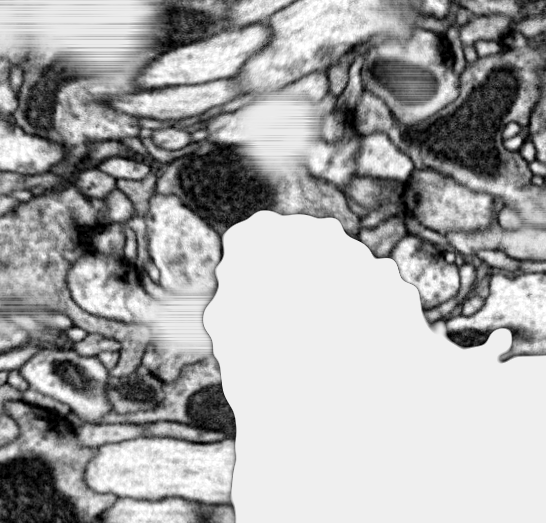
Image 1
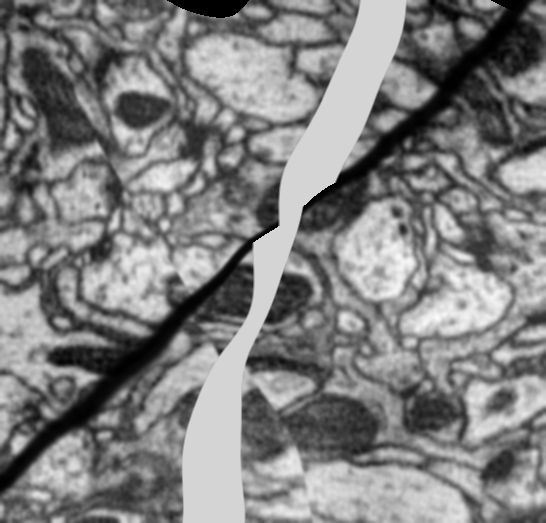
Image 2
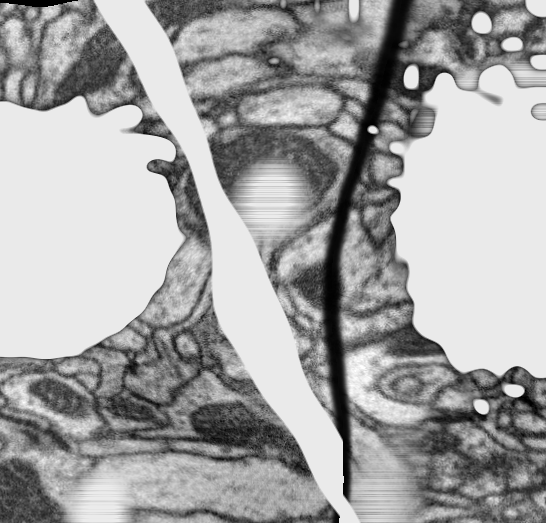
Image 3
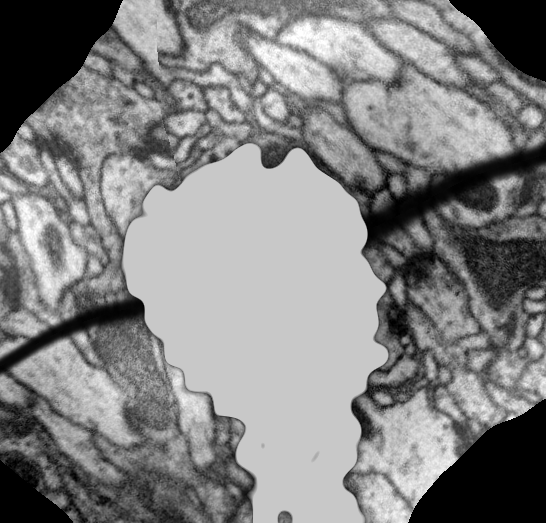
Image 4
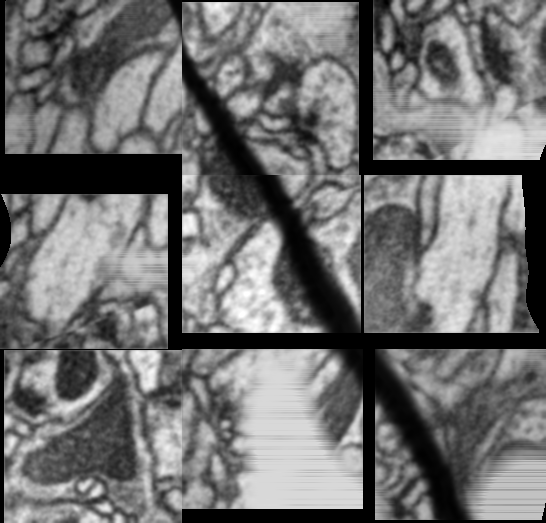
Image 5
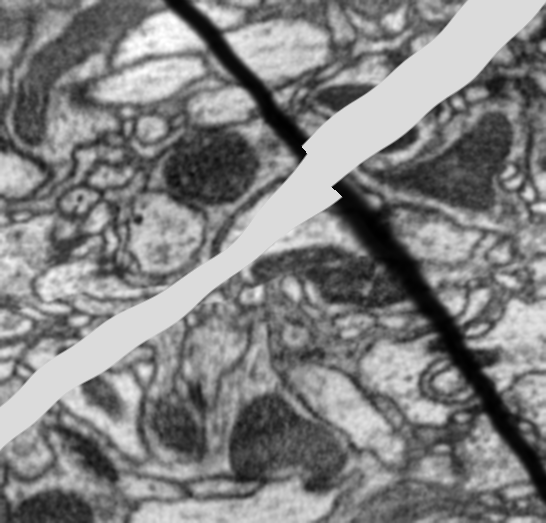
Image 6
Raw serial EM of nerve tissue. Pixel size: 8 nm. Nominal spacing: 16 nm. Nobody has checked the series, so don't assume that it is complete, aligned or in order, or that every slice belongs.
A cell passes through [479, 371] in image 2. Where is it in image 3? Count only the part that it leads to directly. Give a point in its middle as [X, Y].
[75, 365]

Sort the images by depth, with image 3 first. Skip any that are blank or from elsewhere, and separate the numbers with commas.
3, 1, 5, 6, 4, 2

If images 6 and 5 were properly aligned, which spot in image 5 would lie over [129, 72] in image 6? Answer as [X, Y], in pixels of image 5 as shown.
[169, 64]

